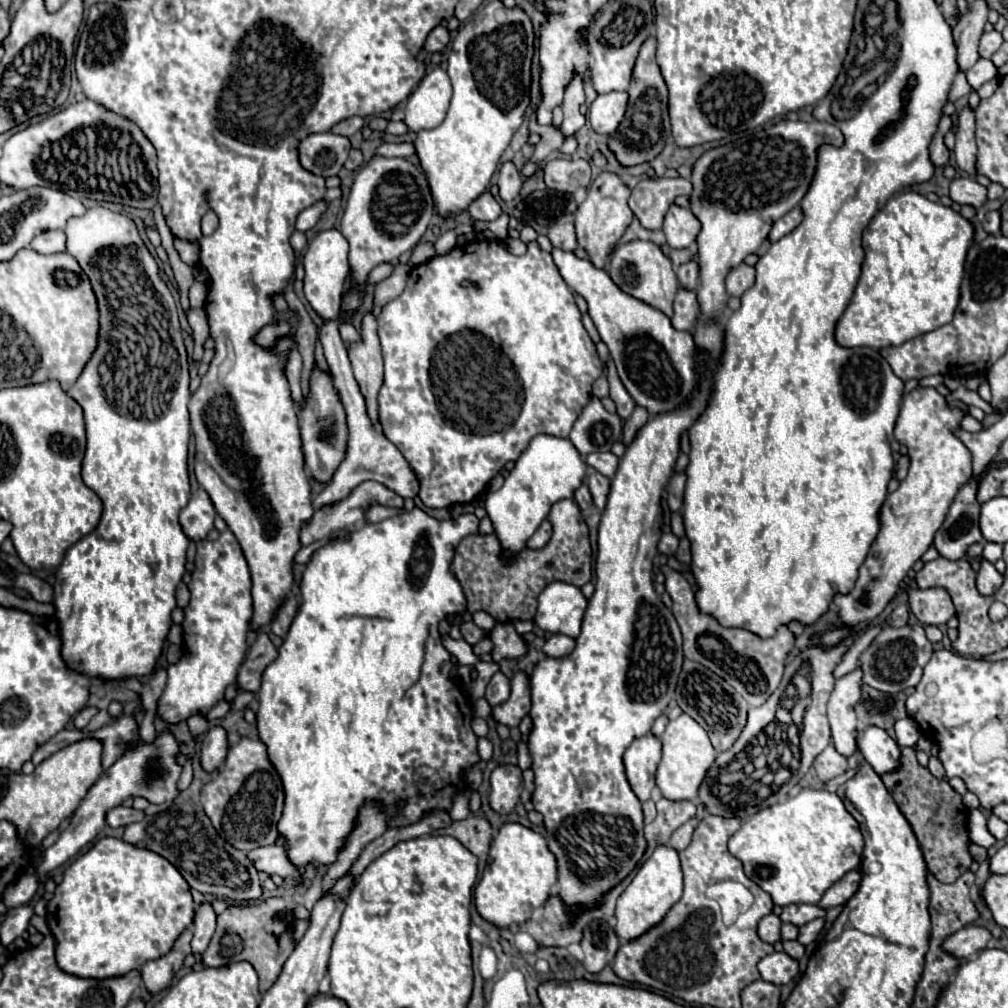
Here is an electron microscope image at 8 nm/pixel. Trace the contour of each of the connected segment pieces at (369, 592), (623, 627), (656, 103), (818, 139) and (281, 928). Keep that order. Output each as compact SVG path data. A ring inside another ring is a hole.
M414 508L412 512L392 516L380 524L366 524L360 530L352 532L348 540L334 540L326 544L324 548L316 550L312 560L308 562L306 572L302 576L302 602L300 602L298 614L290 626L290 632L284 644L278 648L278 658L262 674L262 688L258 692L260 708L256 714L260 740L266 744L268 760L274 764L284 786L284 810L278 820L278 834L286 840L286 856L298 870L306 868L308 864L330 866L338 860L338 852L346 846L348 836L356 828L358 814L364 802L376 804L386 814L386 822L390 828L404 828L404 826L416 824L424 818L424 814L434 810L450 812L458 786L462 786L466 780L464 778L466 770L470 770L474 764L480 762L478 736L470 728L472 706L470 706L470 700L464 696L464 692L458 688L454 678L450 678L450 690L442 690L442 700L438 702L438 710L432 710L432 712L406 710L406 706L410 706L406 700L406 692L420 678L420 668L424 662L424 644L430 628L436 626L438 620L442 620L446 614L462 614L466 610L466 600L460 590L460 584L450 574L450 560L460 540L476 532L478 532L478 518L474 514L462 514L454 522L454 520L436 520L424 514L420 508Z
M706 376L700 384L700 390L686 406L670 414L654 416L626 448L616 478L612 480L608 504L602 514L596 556L596 590L584 614L582 632L576 638L576 648L570 656L564 658L544 658L536 664L530 676L530 718L534 724L528 736L528 750L532 756L536 784L532 792L532 804L534 810L544 816L548 848L558 858L558 896L566 906L576 906L576 914L572 914L570 910L566 912L568 918L576 918L584 910L600 908L604 896L638 866L648 846L644 838L642 802L628 784L622 756L632 740L648 734L654 720L664 714L668 702L674 696L678 674L684 662L680 628L672 612L662 604L660 596L652 594L652 558L656 556L656 542L660 538L662 526L660 494L674 474L674 462L680 450L680 434L682 430L690 428L694 418L698 418L698 414L704 410L708 402L708 390L710 380ZM568 862L576 866L578 876L570 870L570 866L566 866Z
M648 38L642 44L640 56L636 60L634 72L632 72L632 86L630 86L630 100L628 100L628 108L624 114L624 120L620 122L620 126L616 128L614 134L610 134L608 146L614 152L616 160L622 166L638 166L644 162L654 160L664 144L666 144L666 124L668 116L666 116L666 108L668 108L668 94L666 94L666 84L664 78L658 70L658 62L656 62L656 40Z
M780 120L752 136L708 150L694 164L690 178L694 186L694 192L690 194L690 210L702 224L696 240L702 278L702 286L696 294L702 318L698 320L694 342L712 356L708 374L722 350L722 322L710 322L710 318L720 318L724 314L728 300L724 278L728 270L738 266L748 254L756 252L766 240L772 224L802 202L816 174L818 150L824 144L842 146L842 132L820 120Z
M270 898L264 900L262 904L256 906L248 906L248 904L236 904L236 906L228 906L220 916L218 916L218 928L216 934L208 946L208 950L202 954L204 964L206 966L224 966L236 960L246 960L254 966L254 970L258 972L260 978L260 992L264 994L266 990L270 990L270 986L278 980L278 974L282 972L282 966L286 962L286 958L292 954L294 950L294 942L292 942L292 926L288 920L280 920L276 918L276 914L280 910L292 910L296 918L306 918L310 912L296 902L288 902L282 898ZM234 936L234 940L238 940L238 948L234 946L232 952L222 952L222 938Z

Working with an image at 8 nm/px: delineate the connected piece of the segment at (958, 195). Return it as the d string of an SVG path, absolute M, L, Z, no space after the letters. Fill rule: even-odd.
M956 178L950 184L950 198L958 204L968 204L978 210L986 202L986 188L974 178Z

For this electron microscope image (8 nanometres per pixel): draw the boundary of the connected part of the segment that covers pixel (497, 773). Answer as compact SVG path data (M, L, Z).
M498 766L490 776L490 806L498 814L510 814L522 790L522 770L518 766Z

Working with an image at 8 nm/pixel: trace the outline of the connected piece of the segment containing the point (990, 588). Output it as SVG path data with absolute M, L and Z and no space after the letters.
M982 560L982 566L978 570L978 578L976 578L976 586L982 594L990 596L994 594L1000 586L1004 584L1004 576L994 568L994 564L990 564L988 560Z

